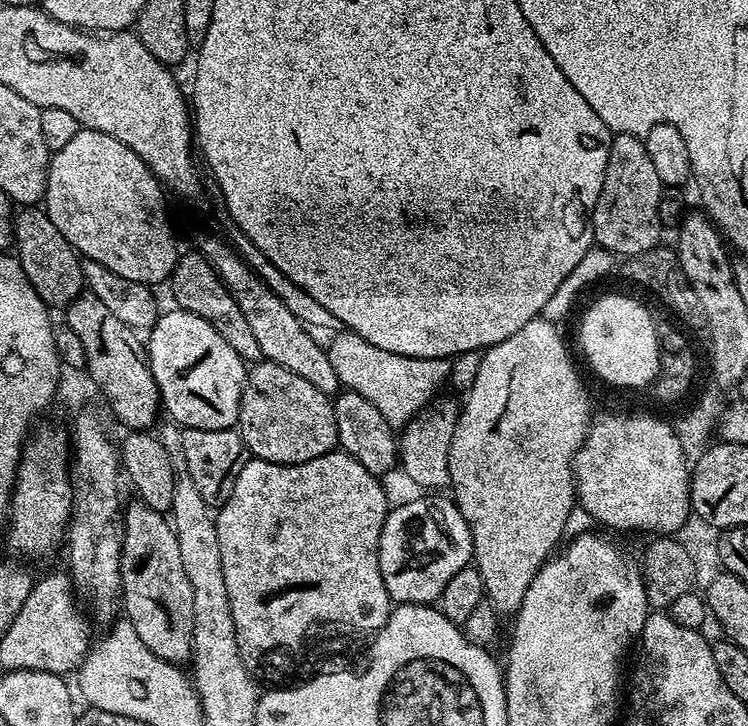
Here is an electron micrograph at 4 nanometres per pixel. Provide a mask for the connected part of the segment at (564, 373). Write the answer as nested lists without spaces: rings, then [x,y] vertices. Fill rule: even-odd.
[[[543,318],[531,320],[526,322],[526,326],[522,326],[522,330],[518,330],[518,334],[510,334],[510,338],[498,342],[479,357],[479,359],[481,358],[480,369],[477,370],[476,377],[473,378],[472,385],[468,388],[468,397],[464,402],[462,401],[462,407],[459,409],[459,416],[456,420],[456,429],[453,431],[453,440],[449,446],[450,491],[452,490],[450,496],[455,500],[456,508],[462,514],[462,518],[466,518],[466,526],[470,530],[472,539],[472,560],[476,569],[480,571],[480,577],[484,583],[483,595],[500,614],[504,614],[504,612],[515,614],[520,609],[522,598],[526,596],[530,582],[544,567],[552,554],[550,553],[552,547],[559,542],[560,535],[563,534],[564,527],[568,524],[572,504],[574,508],[572,459],[576,457],[576,451],[580,449],[586,438],[590,417],[593,415],[592,408],[588,405],[588,392],[584,389],[584,384],[580,381],[580,376],[576,373],[571,358],[568,357],[568,348],[564,345],[564,340],[556,328],[559,327],[550,320]]]

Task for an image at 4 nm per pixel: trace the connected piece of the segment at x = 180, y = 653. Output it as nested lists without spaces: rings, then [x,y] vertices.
[[[138,500],[125,507],[121,556],[121,605],[138,638],[156,657],[177,666],[192,655],[193,594],[171,523]]]

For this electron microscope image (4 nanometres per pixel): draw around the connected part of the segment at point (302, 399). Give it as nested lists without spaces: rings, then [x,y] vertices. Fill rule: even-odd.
[[[261,359],[251,365],[244,382],[244,393],[240,399],[240,419],[238,431],[243,447],[252,451],[257,460],[265,460],[271,464],[301,464],[314,458],[322,458],[322,454],[337,451],[340,439],[336,425],[335,403],[318,386],[306,382],[298,374],[286,370],[286,366],[278,366],[274,362]]]

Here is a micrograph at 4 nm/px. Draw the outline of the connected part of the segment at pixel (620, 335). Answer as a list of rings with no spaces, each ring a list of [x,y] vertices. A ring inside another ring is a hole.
[[[600,296],[580,320],[580,348],[588,364],[616,388],[644,388],[659,372],[661,346],[656,337],[656,320],[644,304],[632,296]]]

